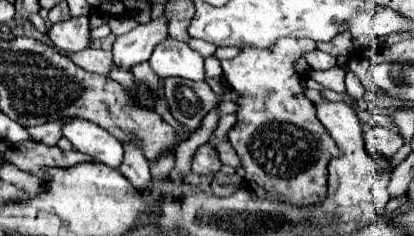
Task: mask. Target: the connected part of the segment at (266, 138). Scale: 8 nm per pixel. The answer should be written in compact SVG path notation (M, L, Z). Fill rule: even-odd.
M284 37L278 39L268 49L256 49L256 47L244 47L234 59L222 59L222 75L228 81L228 85L240 93L240 99L236 101L240 109L236 111L238 123L230 129L228 141L236 149L238 157L242 159L242 167L246 169L246 185L248 189L264 189L270 199L284 199L290 205L312 205L320 203L326 197L326 177L328 177L328 161L340 155L340 149L336 143L332 143L332 137L328 131L324 131L324 125L316 119L314 103L310 103L302 95L300 75L294 71L294 61L304 53L316 49L316 43L312 39L292 39Z

